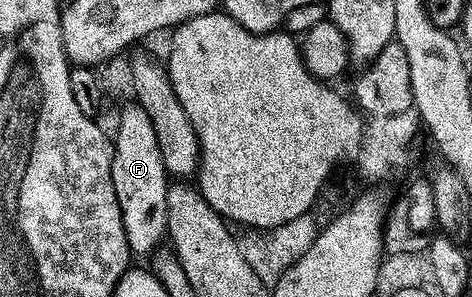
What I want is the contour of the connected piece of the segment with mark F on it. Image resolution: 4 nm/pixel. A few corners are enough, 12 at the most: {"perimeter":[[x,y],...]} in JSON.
{"perimeter":[[130,102],[111,178],[130,253],[167,236],[165,171],[147,110]]}

